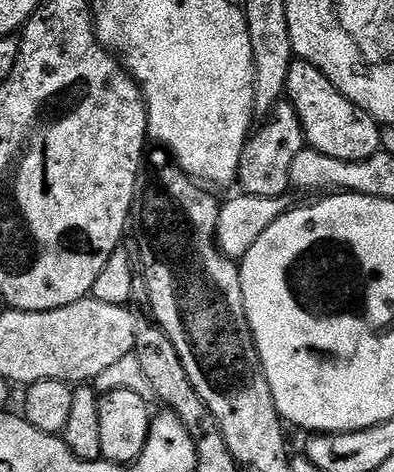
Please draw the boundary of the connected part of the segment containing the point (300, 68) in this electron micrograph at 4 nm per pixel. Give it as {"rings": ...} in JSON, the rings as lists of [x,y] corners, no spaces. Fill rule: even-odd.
{"rings":[[[292,60],[285,69],[287,75],[286,100],[294,116],[299,116],[299,125],[303,128],[303,137],[312,150],[322,157],[349,159],[358,157],[368,148],[367,125],[364,114],[352,103],[339,88],[317,67],[307,61]]]}

